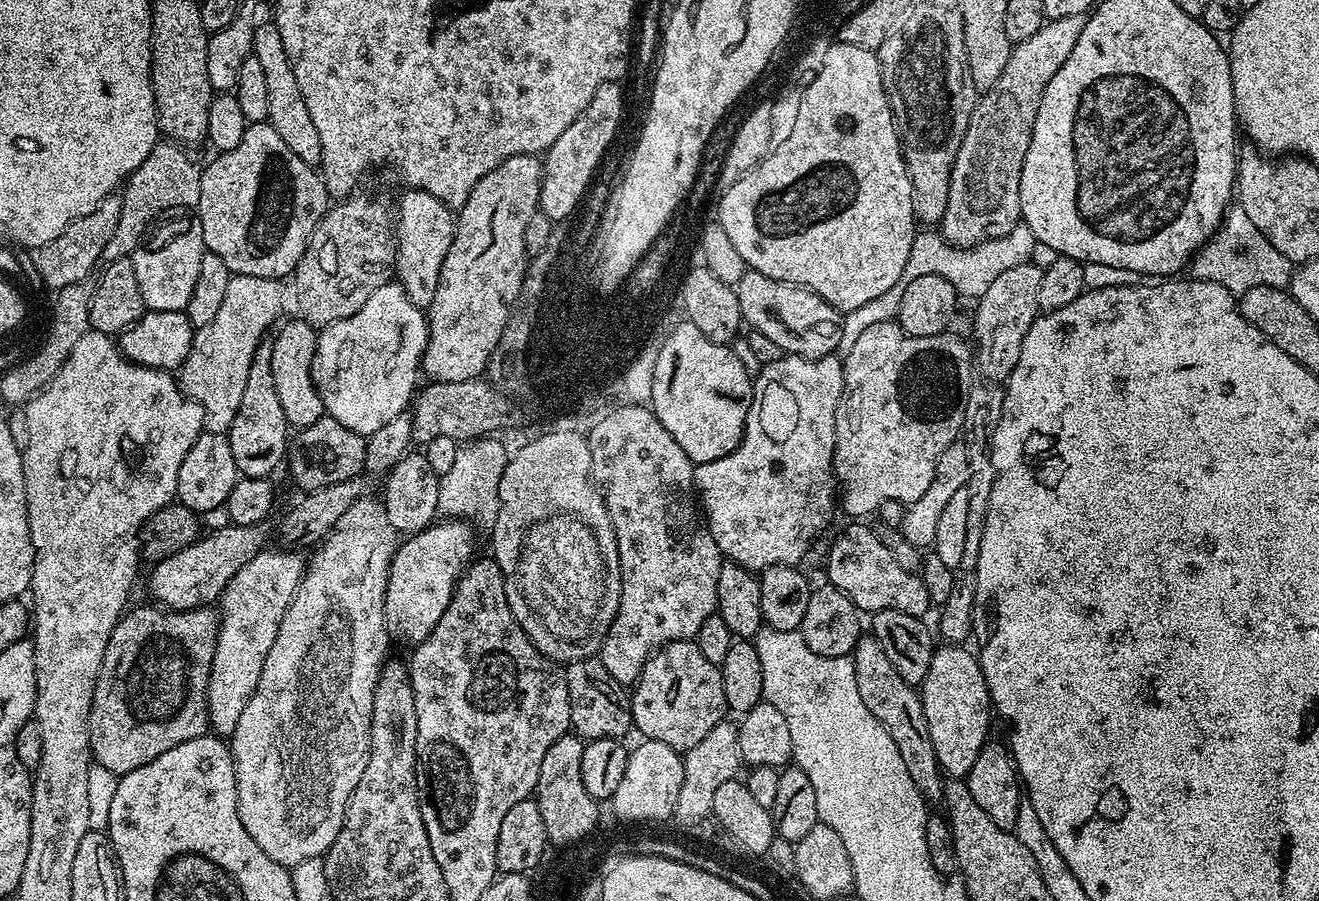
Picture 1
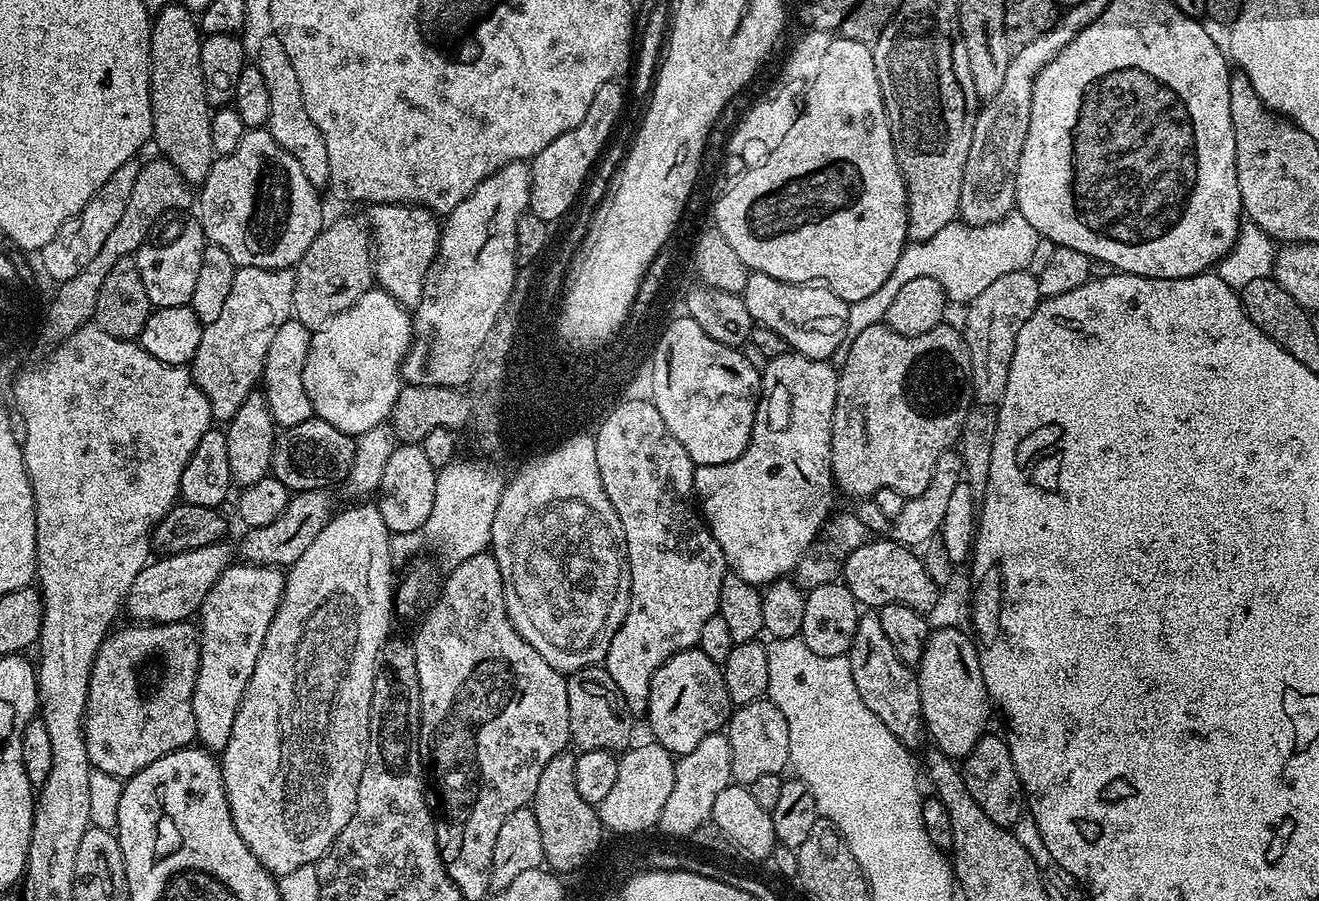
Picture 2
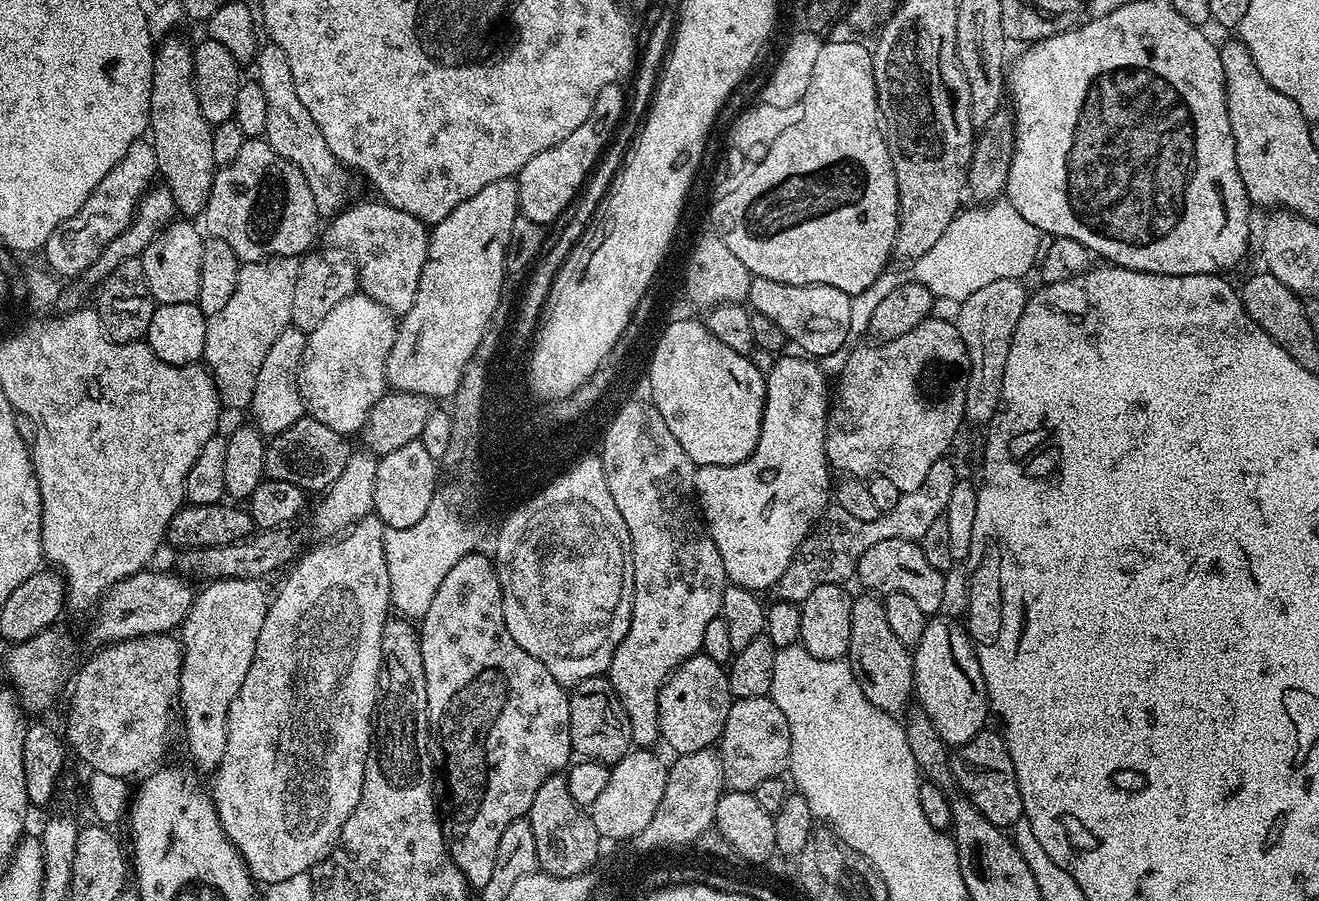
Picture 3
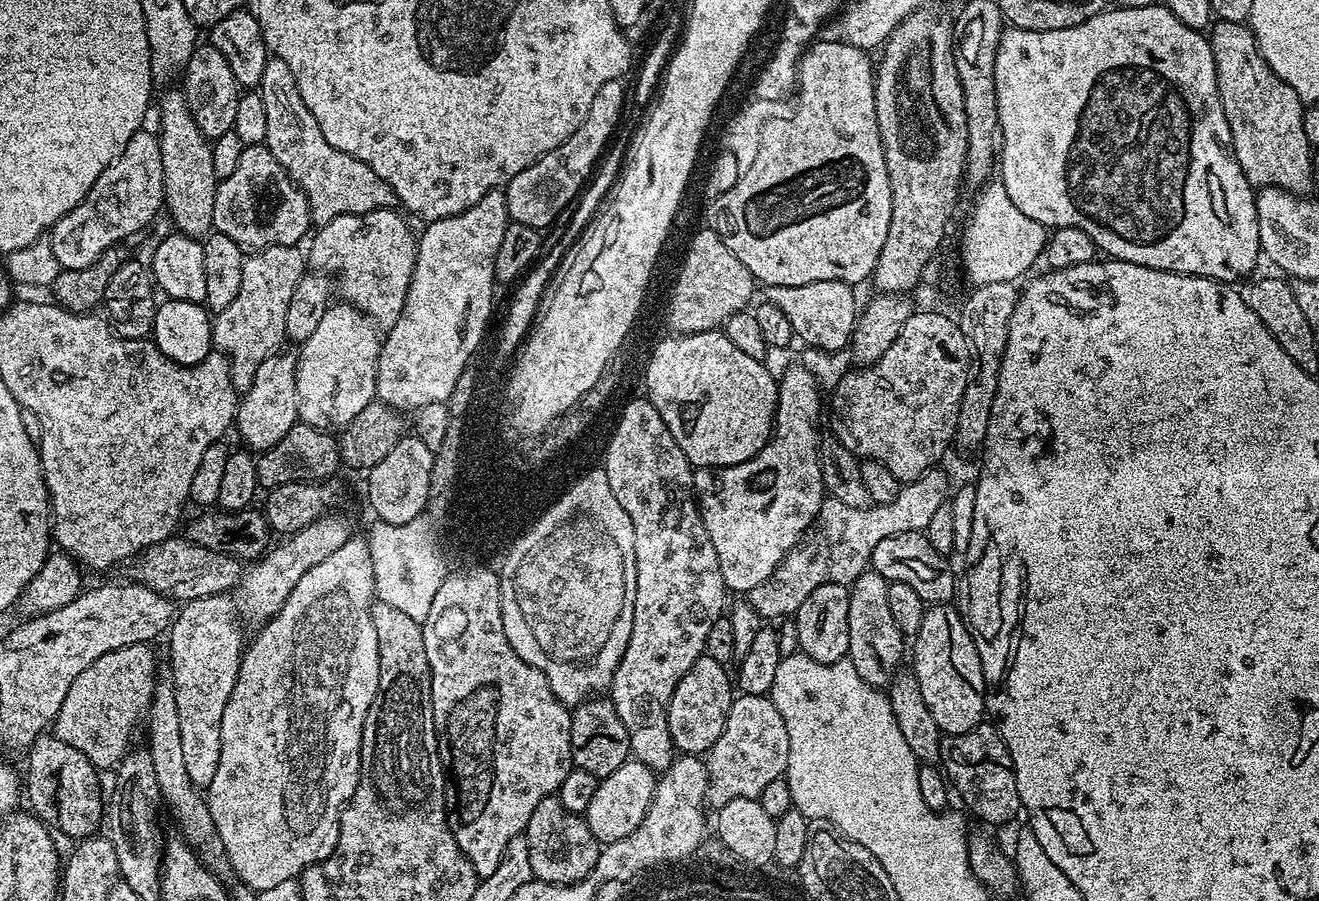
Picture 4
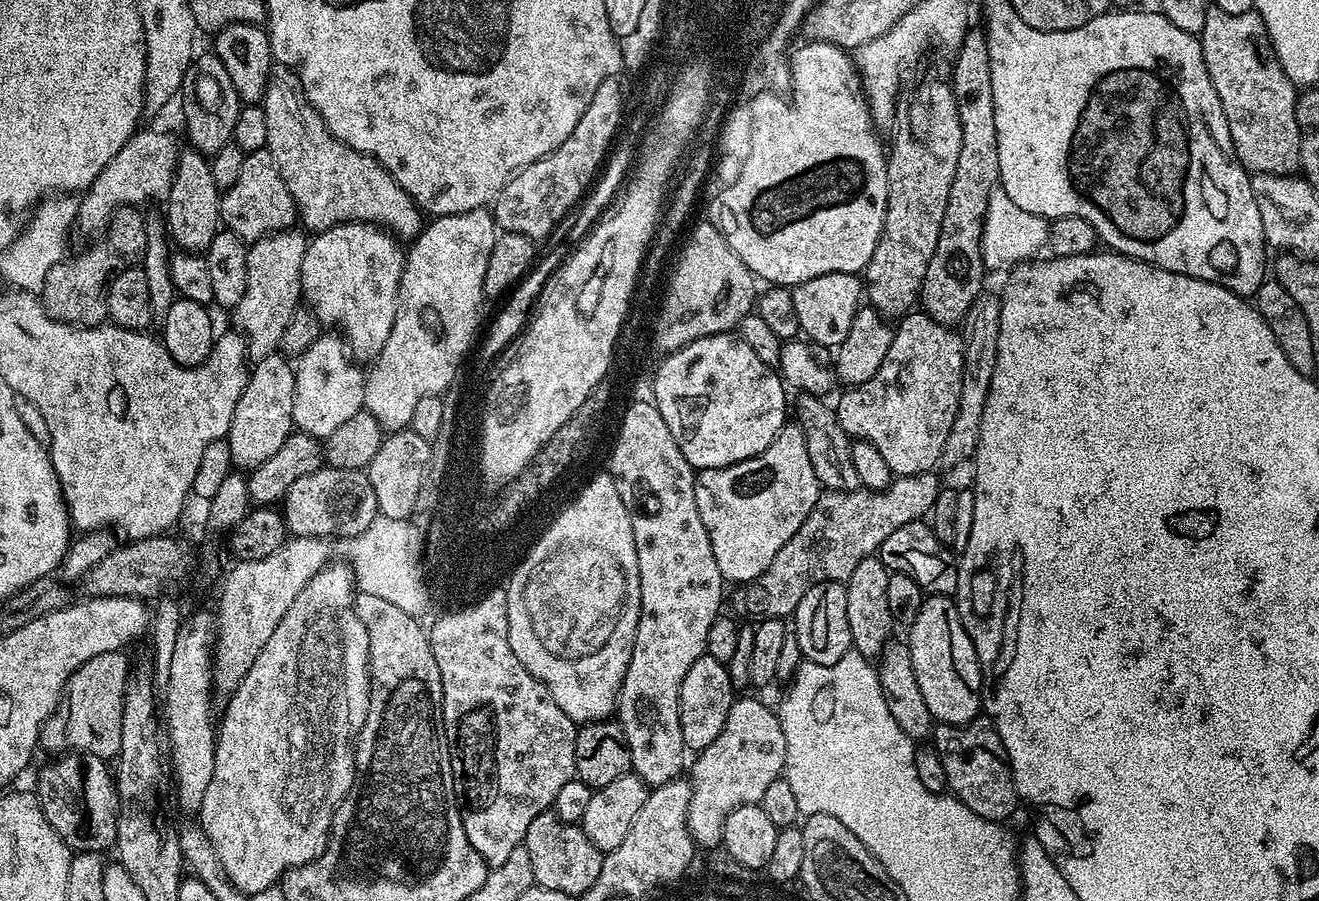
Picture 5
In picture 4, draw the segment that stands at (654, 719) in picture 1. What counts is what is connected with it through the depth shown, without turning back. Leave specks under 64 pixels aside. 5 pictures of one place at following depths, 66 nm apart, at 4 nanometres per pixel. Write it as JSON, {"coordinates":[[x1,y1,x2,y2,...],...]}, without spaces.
{"coordinates":[[706,654,686,670,686,674,674,686,674,694,668,703,668,721,673,749,690,756,707,754,718,741,726,726,727,715,734,697,734,684,729,669,714,662]]}

